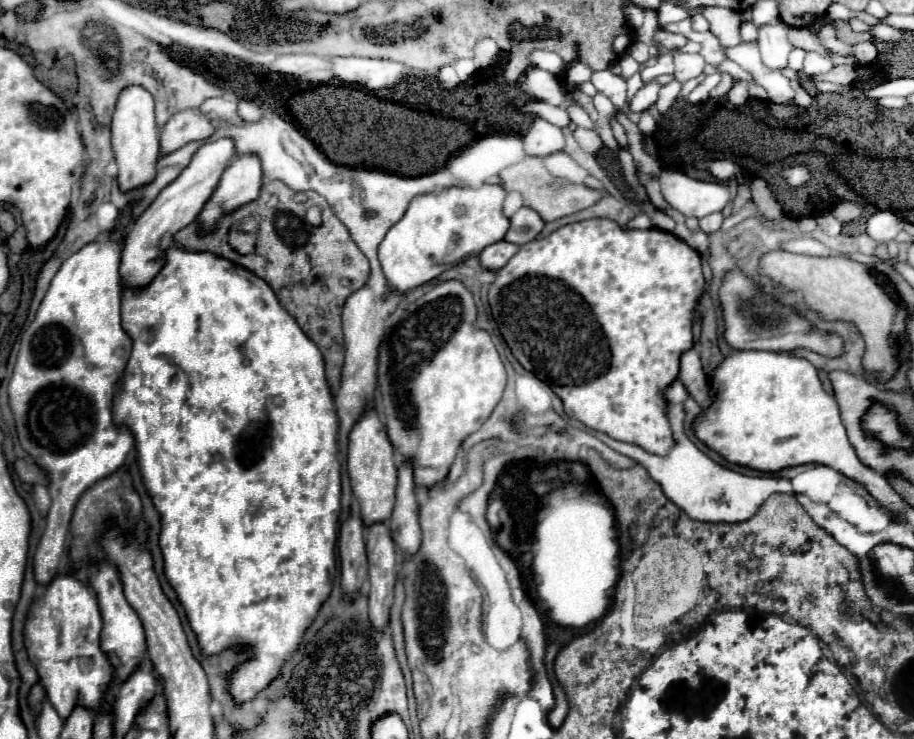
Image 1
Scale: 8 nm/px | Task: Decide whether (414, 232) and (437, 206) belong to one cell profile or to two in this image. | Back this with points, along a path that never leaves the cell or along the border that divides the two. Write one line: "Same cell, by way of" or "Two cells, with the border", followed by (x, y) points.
Same cell, by way of (419, 215)

